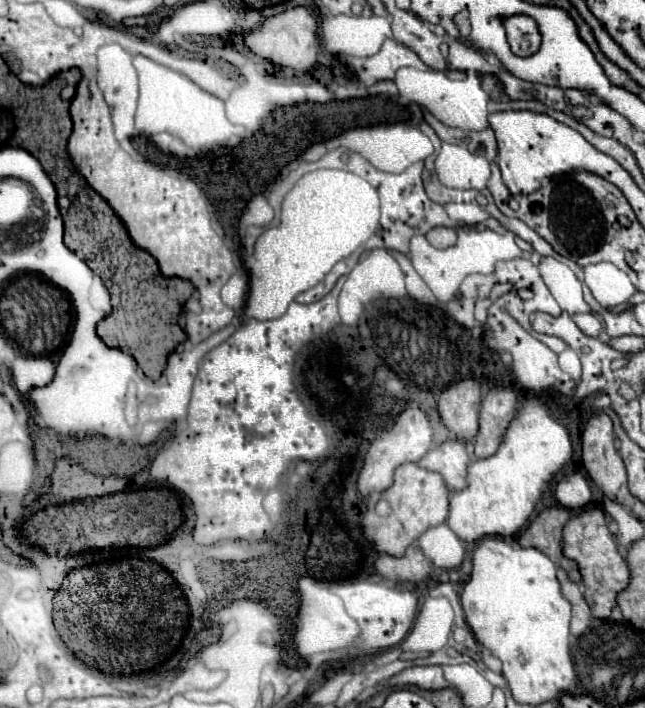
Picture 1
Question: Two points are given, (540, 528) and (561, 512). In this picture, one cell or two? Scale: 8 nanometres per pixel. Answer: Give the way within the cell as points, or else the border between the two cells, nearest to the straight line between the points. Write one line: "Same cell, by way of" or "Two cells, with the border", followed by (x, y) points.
Same cell, by way of (548, 521)

